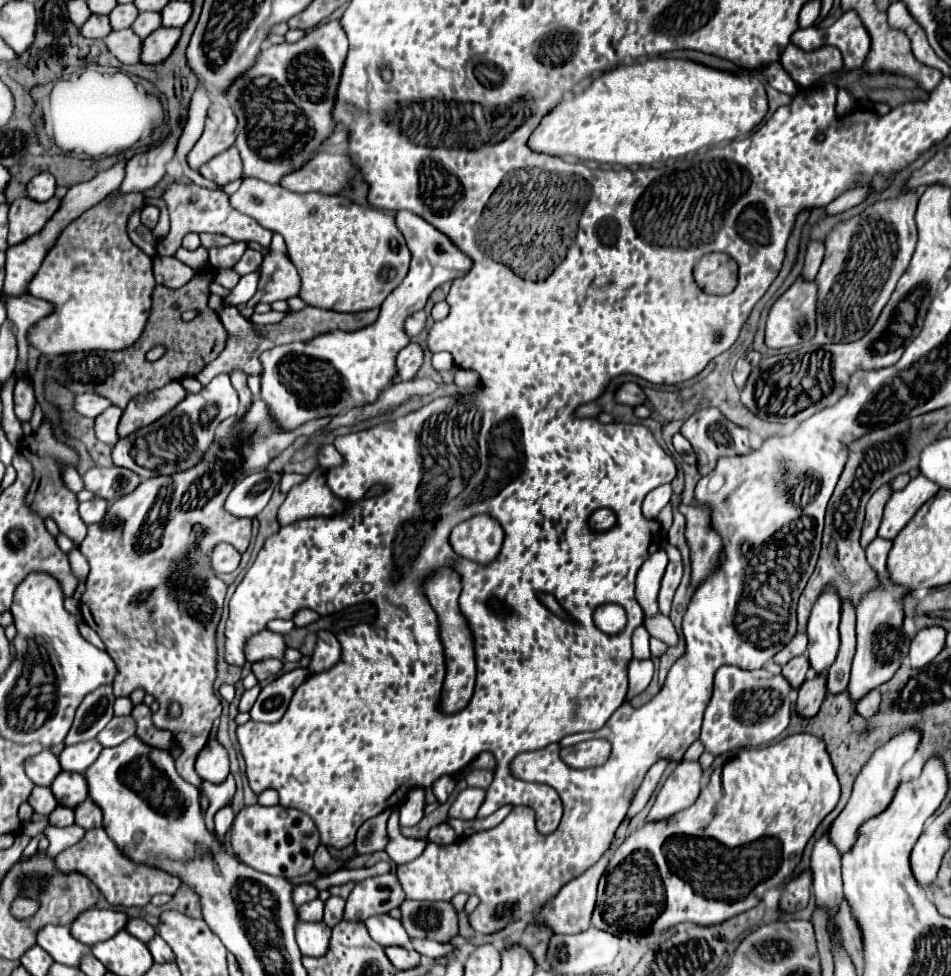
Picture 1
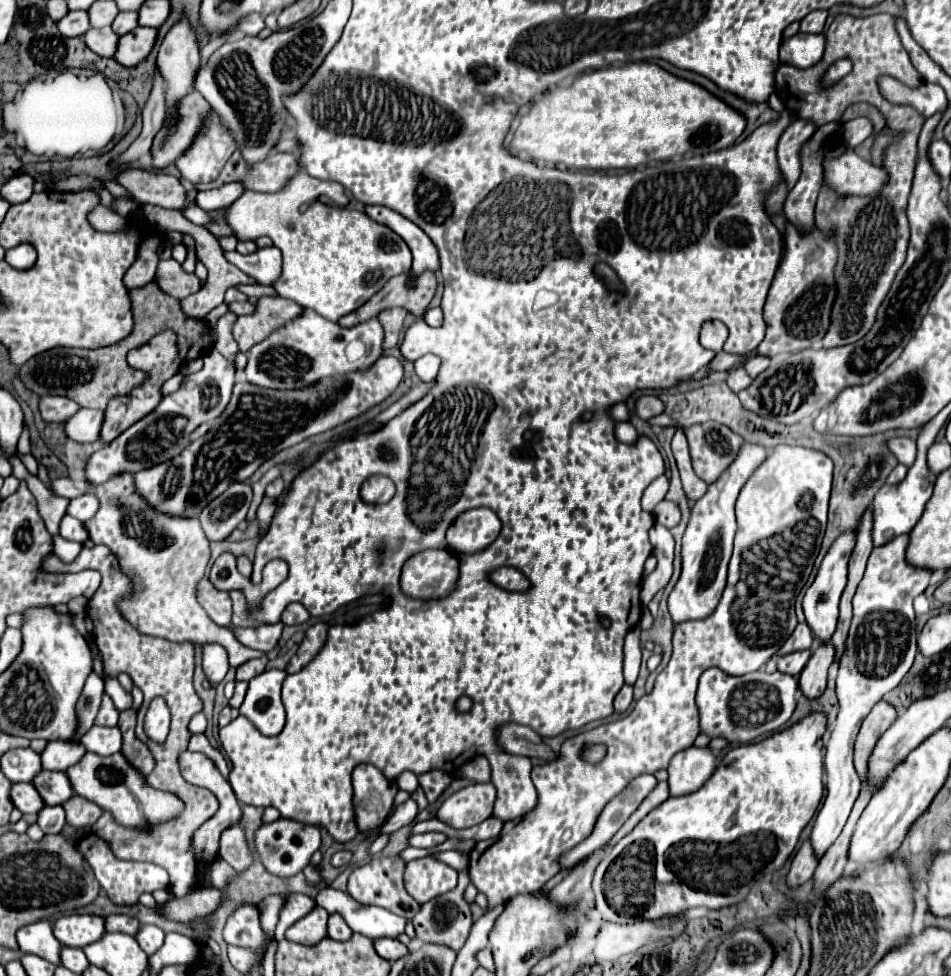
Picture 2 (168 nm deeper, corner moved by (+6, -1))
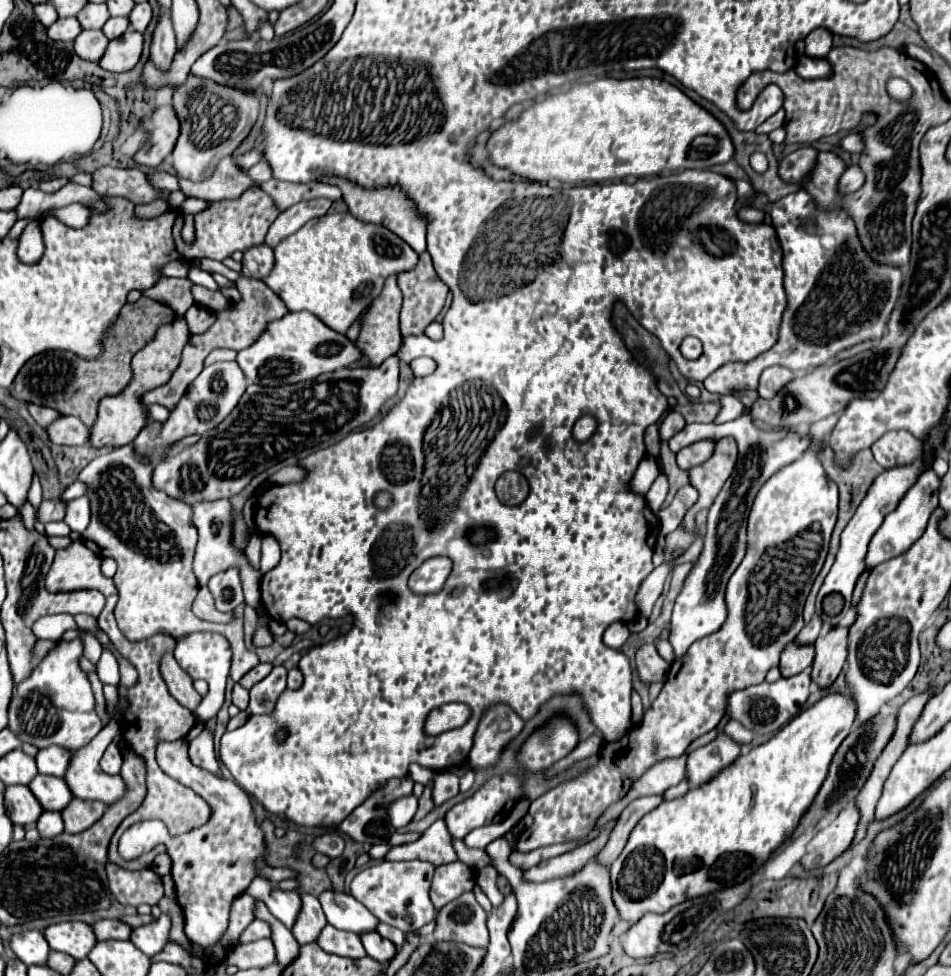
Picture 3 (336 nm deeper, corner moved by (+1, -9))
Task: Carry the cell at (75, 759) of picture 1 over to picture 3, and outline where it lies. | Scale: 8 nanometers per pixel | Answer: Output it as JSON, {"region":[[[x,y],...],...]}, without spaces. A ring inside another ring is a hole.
{"region":[[[62,746],[44,748],[36,756],[38,772],[48,774],[48,776],[58,776],[58,778],[62,778],[66,774],[70,760],[72,760],[72,752],[64,750]]]}

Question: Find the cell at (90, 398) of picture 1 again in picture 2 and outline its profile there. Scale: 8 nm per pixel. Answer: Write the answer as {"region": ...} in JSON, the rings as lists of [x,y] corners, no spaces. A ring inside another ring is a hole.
{"region":[[[41,396],[39,398],[39,412],[45,422],[65,422],[77,410],[79,406],[65,396]]]}

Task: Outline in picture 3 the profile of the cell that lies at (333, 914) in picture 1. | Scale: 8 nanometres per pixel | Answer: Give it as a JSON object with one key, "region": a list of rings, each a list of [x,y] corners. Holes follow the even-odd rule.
{"region":[[[326,926],[318,938],[318,946],[336,956],[362,958],[364,946],[360,946],[360,938],[356,934],[344,934],[344,930],[336,930],[334,926]]]}

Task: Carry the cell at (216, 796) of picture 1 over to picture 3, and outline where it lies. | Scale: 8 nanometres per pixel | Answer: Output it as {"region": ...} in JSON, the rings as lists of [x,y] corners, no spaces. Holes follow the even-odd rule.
{"region":[[[204,730],[198,738],[190,740],[188,754],[190,760],[192,760],[196,766],[200,766],[200,768],[204,768],[204,770],[208,770],[208,772],[212,772],[212,774],[218,774],[218,772],[220,772],[220,764],[218,764],[218,758],[216,758],[216,754],[214,754],[212,732]]]}

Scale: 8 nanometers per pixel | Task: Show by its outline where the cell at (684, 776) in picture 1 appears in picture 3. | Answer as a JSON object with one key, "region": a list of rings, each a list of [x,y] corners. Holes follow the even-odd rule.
{"region":[[[718,734],[710,744],[694,750],[686,758],[686,780],[692,788],[710,782],[740,754],[740,746],[726,734]]]}

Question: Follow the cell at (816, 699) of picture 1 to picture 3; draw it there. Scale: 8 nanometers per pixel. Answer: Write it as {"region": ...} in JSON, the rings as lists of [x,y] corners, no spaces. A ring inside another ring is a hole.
{"region":[[[838,626],[836,630],[828,630],[816,640],[816,658],[812,664],[812,682],[816,682],[822,690],[830,688],[840,674],[846,662],[848,648],[848,628]]]}

